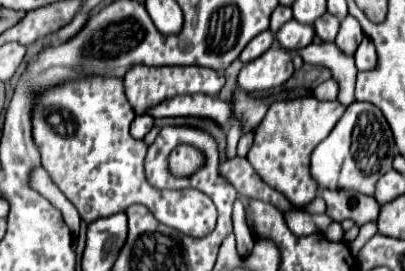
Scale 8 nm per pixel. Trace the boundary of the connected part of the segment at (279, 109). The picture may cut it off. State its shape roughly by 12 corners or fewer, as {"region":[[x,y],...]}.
{"region":[[277,102],[247,160],[295,208],[317,196],[309,156],[345,106]]}

